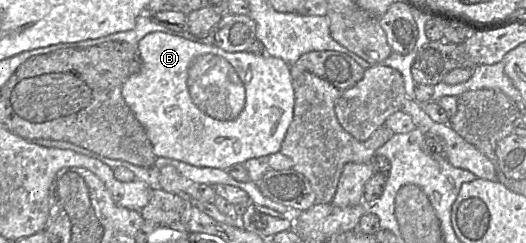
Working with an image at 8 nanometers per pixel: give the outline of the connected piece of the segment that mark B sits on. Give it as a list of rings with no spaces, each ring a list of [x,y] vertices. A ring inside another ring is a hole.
[[[153,32],[138,44],[142,67],[124,83],[122,95],[145,128],[157,157],[196,167],[226,170],[252,158],[280,152],[294,113],[294,89],[290,65],[280,58],[249,51],[226,52],[208,42]]]

